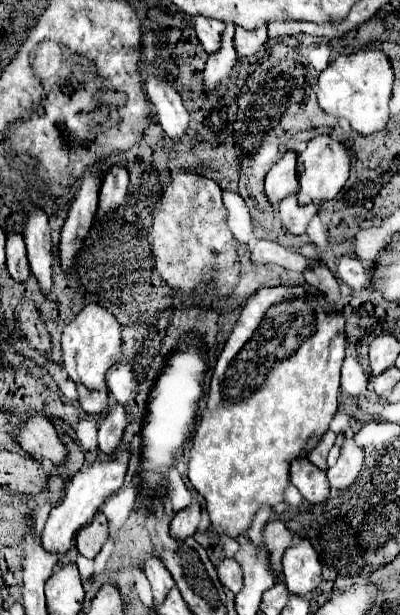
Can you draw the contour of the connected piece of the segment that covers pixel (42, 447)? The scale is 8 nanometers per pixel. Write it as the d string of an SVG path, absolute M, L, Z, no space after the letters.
M32 414L24 424L20 424L18 442L26 454L38 462L50 460L52 464L60 466L68 460L68 450L62 444L54 424L42 414Z

